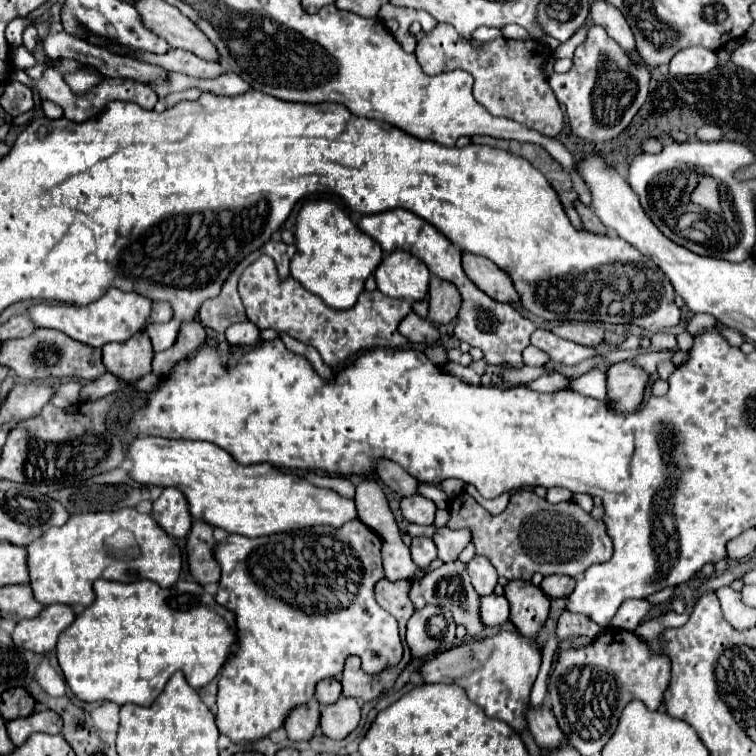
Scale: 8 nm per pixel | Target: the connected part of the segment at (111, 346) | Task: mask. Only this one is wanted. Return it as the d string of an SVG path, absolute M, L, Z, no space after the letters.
M145 330L133 334L125 342L109 342L101 350L105 368L123 382L135 382L151 372L153 352Z

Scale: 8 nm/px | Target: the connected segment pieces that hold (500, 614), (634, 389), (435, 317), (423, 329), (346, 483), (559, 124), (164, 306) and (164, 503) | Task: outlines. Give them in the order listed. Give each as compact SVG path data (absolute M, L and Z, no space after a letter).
M497 594L483 596L479 604L479 616L485 626L501 626L509 620L509 602Z
M617 362L607 370L609 404L617 412L635 412L643 400L649 374L633 362Z
M431 276L431 282L429 282L429 314L427 314L427 318L431 322L449 324L451 320L455 320L457 310L461 306L459 302L461 302L459 290L451 282L441 280L437 276Z
M415 312L407 314L407 316L401 320L399 332L401 332L409 342L413 342L413 344L431 346L431 344L435 344L435 342L439 340L437 328L435 328L429 320L417 316Z
M307 472L305 478L307 478L311 484L315 484L315 486L319 486L319 488L329 488L329 490L333 490L333 492L345 496L345 498L353 498L353 496L355 496L355 486L353 486L353 482L351 482L349 478L323 476L323 474L313 474L313 472Z
M437 24L431 32L427 32L415 48L415 56L423 68L425 74L441 74L447 70L465 70L473 76L473 98L493 116L505 116L511 118L519 124L525 124L527 128L533 128L545 136L559 136L563 126L565 126L565 118L561 112L561 106L557 102L557 98L553 98L553 90L547 82L545 76L545 64L551 56L551 50L539 42L539 40L507 40L507 38L495 38L491 42L483 42L481 46L473 46L469 40L461 38L457 34L457 30L453 30L453 26L449 24Z
M153 302L151 316L149 316L147 324L153 324L153 322L169 322L171 318L173 318L173 310L171 310L169 302Z
M163 490L163 494L153 502L151 516L171 538L185 538L189 534L191 514L185 496L179 490Z

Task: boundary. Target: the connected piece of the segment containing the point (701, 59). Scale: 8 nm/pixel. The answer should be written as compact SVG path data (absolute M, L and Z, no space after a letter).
M689 48L675 54L669 62L669 72L673 76L687 76L687 74L707 74L717 66L717 54L705 48Z

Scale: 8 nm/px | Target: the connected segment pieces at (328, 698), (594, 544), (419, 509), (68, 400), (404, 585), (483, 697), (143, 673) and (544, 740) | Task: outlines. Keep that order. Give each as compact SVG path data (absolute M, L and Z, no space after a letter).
M327 678L327 680L321 680L315 688L315 698L321 706L327 706L327 704L333 704L337 702L341 696L341 684L333 678Z
M517 490L511 494L511 500L499 516L489 514L483 506L479 506L469 494L459 494L451 502L451 520L447 524L453 530L467 528L471 532L471 542L475 544L475 554L485 556L497 570L499 576L505 576L507 580L531 580L535 572L541 572L543 576L549 574L567 574L573 578L579 578L591 564L607 562L613 556L613 544L607 536L605 522L593 520L581 506L575 502L561 502L561 504L549 504L545 498L539 498L531 490Z
M421 494L401 500L401 514L407 522L413 522L413 524L431 526L433 518L435 518L435 510L437 510L437 506Z
M67 382L67 384L61 384L55 392L55 396L51 398L51 404L57 406L57 408L69 408L71 404L77 402L79 398L79 390L81 386L77 382Z
M383 578L377 586L375 586L375 598L379 602L381 608L385 608L389 614L393 614L399 622L399 630L403 634L407 620L411 618L413 604L409 602L409 588L411 582L409 580L401 580L401 582L389 582L387 578Z
M501 630L491 638L471 640L451 650L439 652L433 658L427 658L419 668L419 674L423 674L423 684L459 682L467 698L481 706L489 718L497 718L521 734L525 730L525 710L529 706L529 692L541 666L541 650L541 644L517 632Z
M107 580L93 582L95 600L87 606L75 622L63 630L57 640L57 660L65 674L65 680L71 692L83 702L115 702L123 704L139 704L149 706L165 688L165 682L181 670L189 686L203 688L209 684L229 658L231 646L235 642L235 630L227 620L227 610L205 594L203 588L195 582L177 582L171 590L163 590L149 580L131 582L131 584L115 584Z
M541 706L539 710L529 708L527 722L529 722L529 732L533 734L533 738L541 750L553 752L565 742L565 736L561 732L561 728L557 726L557 720L549 708L545 708L545 706Z

